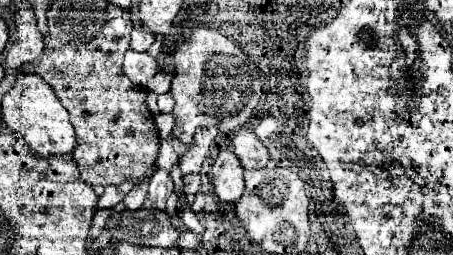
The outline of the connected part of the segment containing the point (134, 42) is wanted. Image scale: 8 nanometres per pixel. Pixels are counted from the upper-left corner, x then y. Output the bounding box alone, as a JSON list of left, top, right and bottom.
[130,28,154,52]

